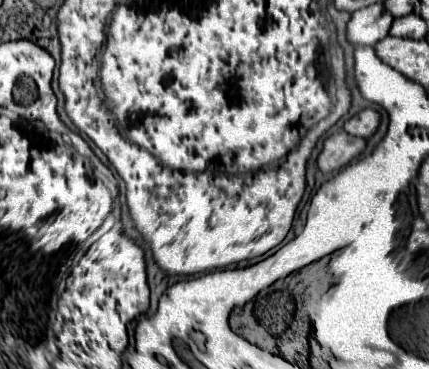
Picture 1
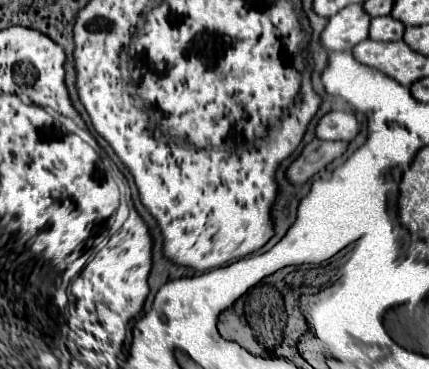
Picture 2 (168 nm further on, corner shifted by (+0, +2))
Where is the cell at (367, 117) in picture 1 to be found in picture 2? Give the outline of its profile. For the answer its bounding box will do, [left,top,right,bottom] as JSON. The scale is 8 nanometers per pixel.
[316,110,360,140]

